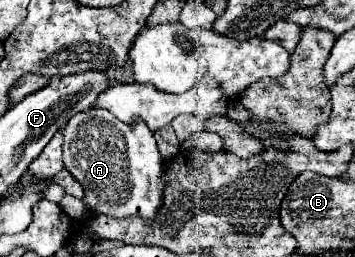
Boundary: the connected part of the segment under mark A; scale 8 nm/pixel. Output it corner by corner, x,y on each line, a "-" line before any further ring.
87,109
73,115
63,129
63,161
67,171
83,185
85,197
83,203
93,215
111,215
111,217
129,217
139,215
143,219
155,219
157,207
163,201
163,157
157,149
155,135
149,127
135,119
133,123
123,123
105,109

